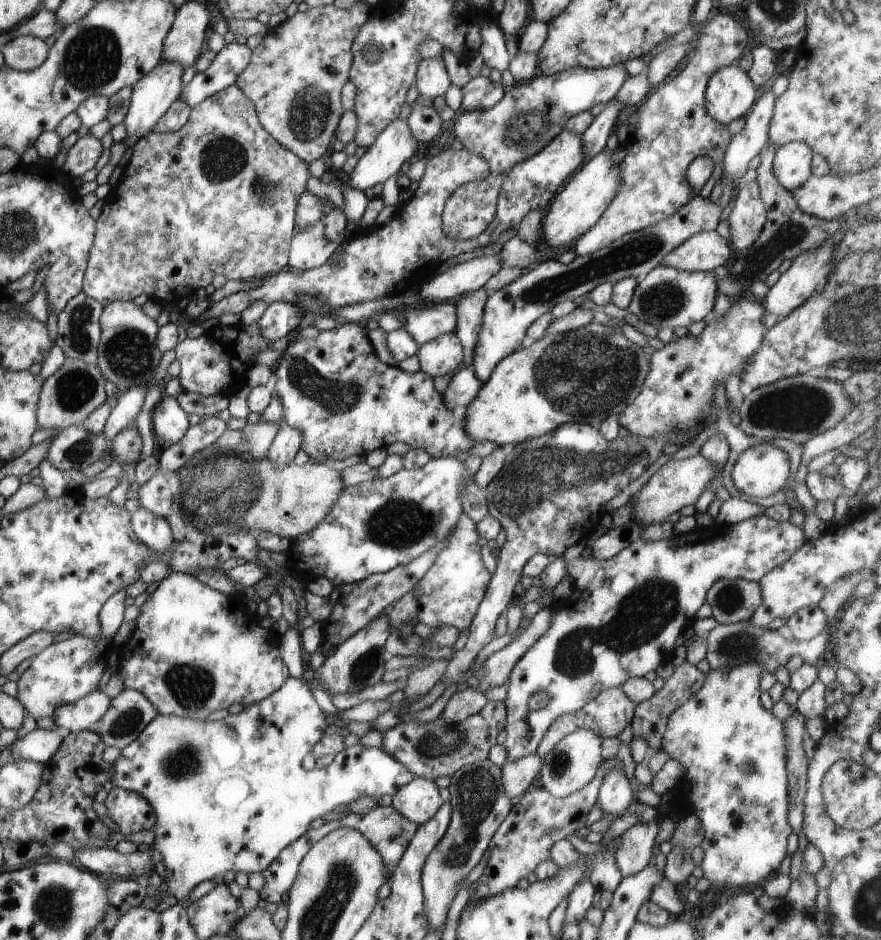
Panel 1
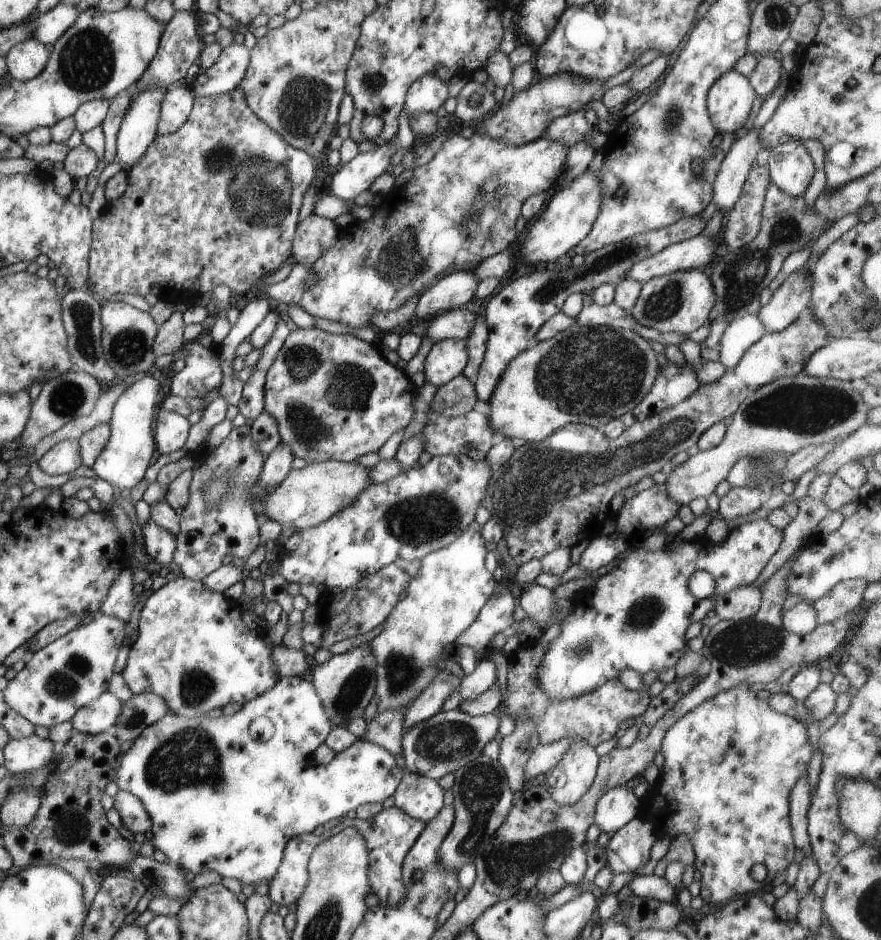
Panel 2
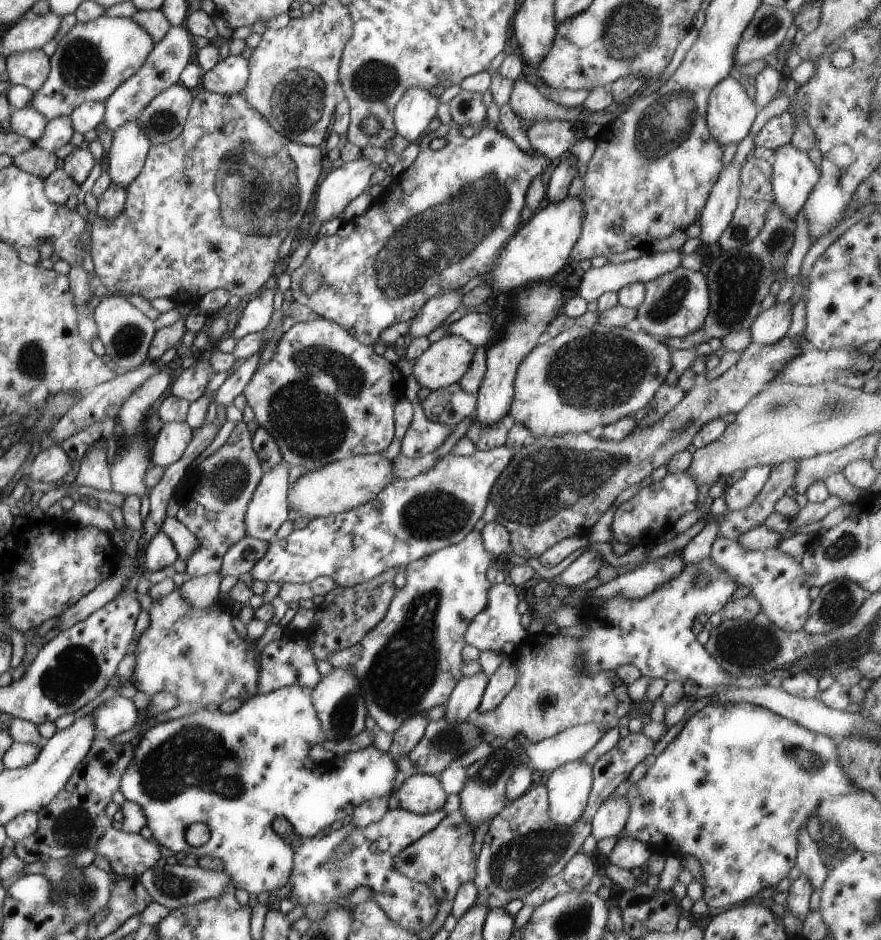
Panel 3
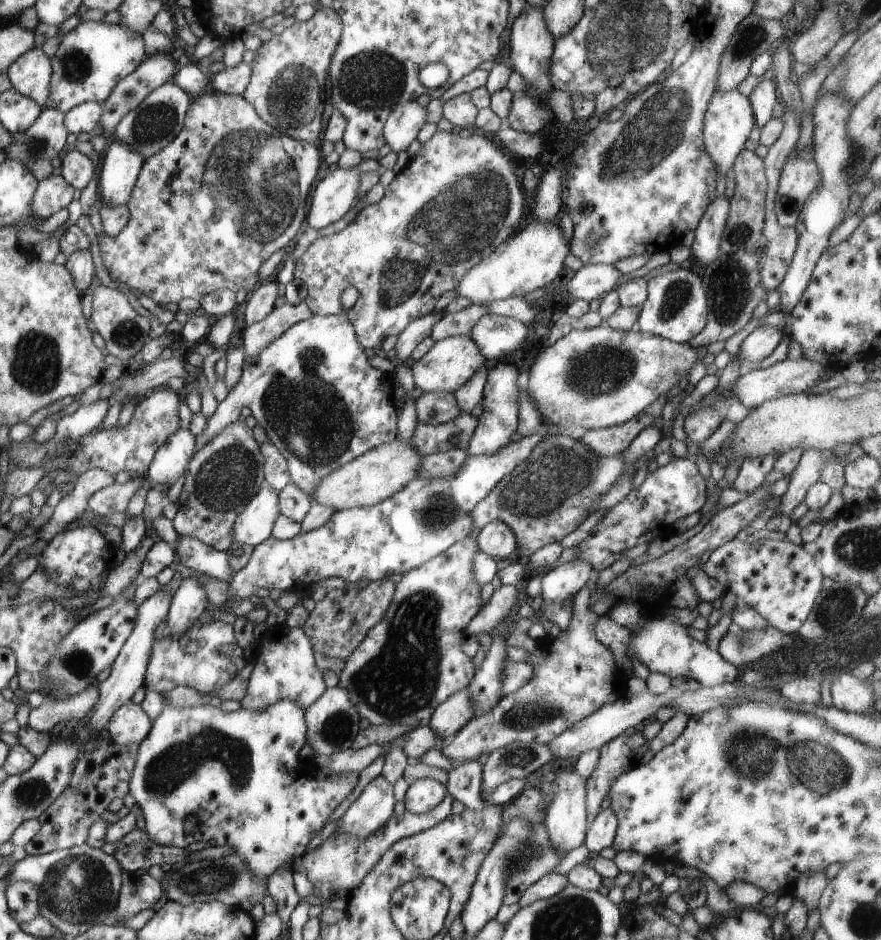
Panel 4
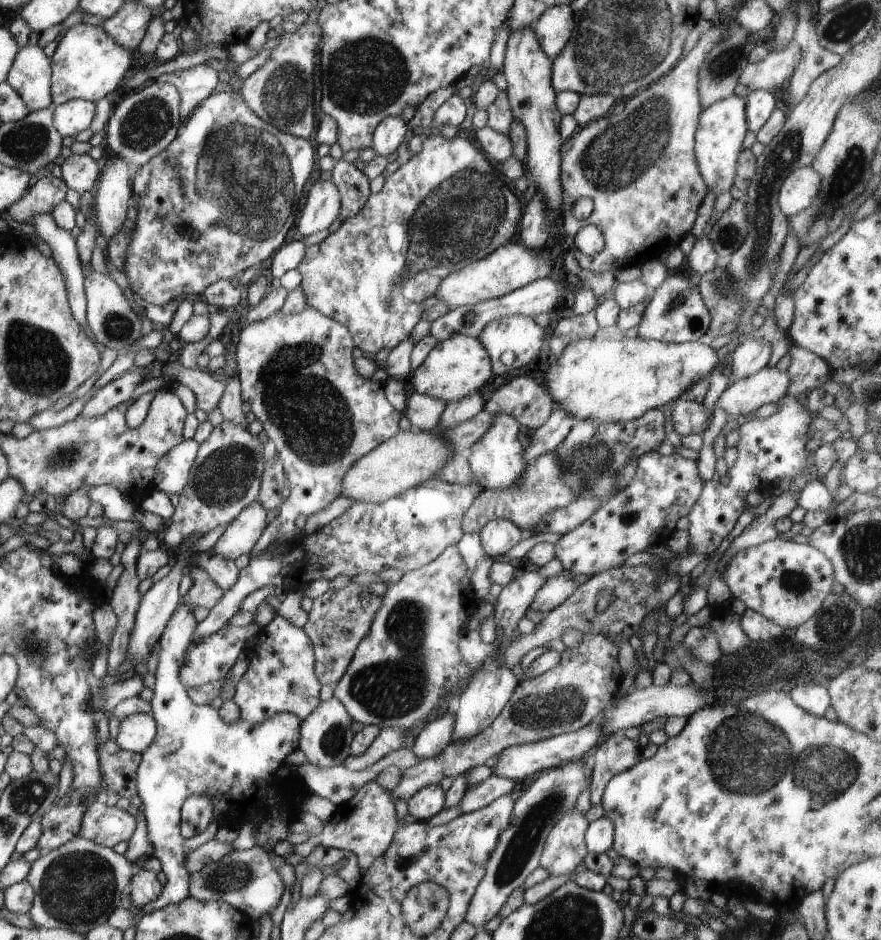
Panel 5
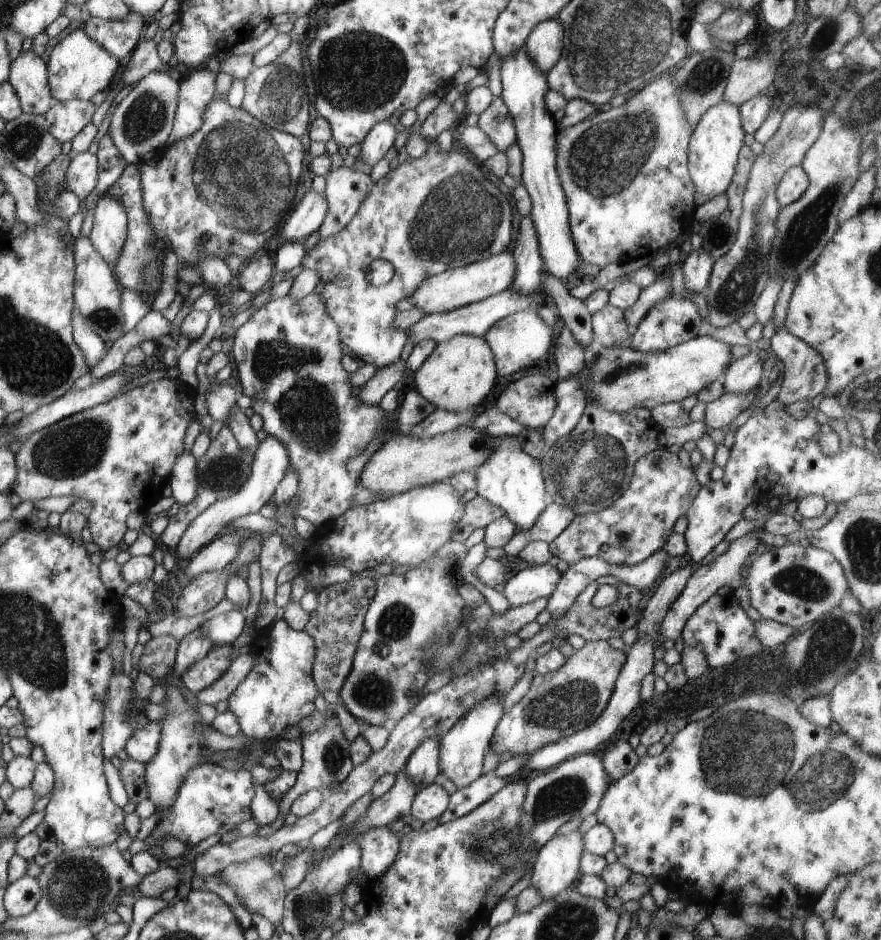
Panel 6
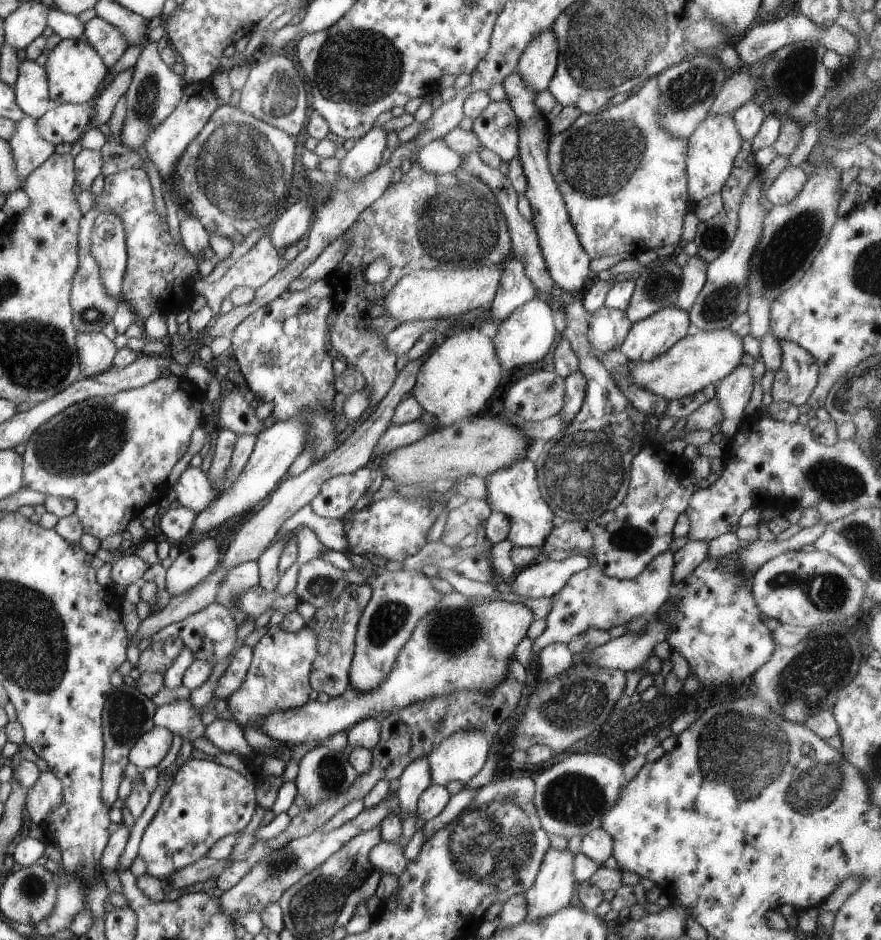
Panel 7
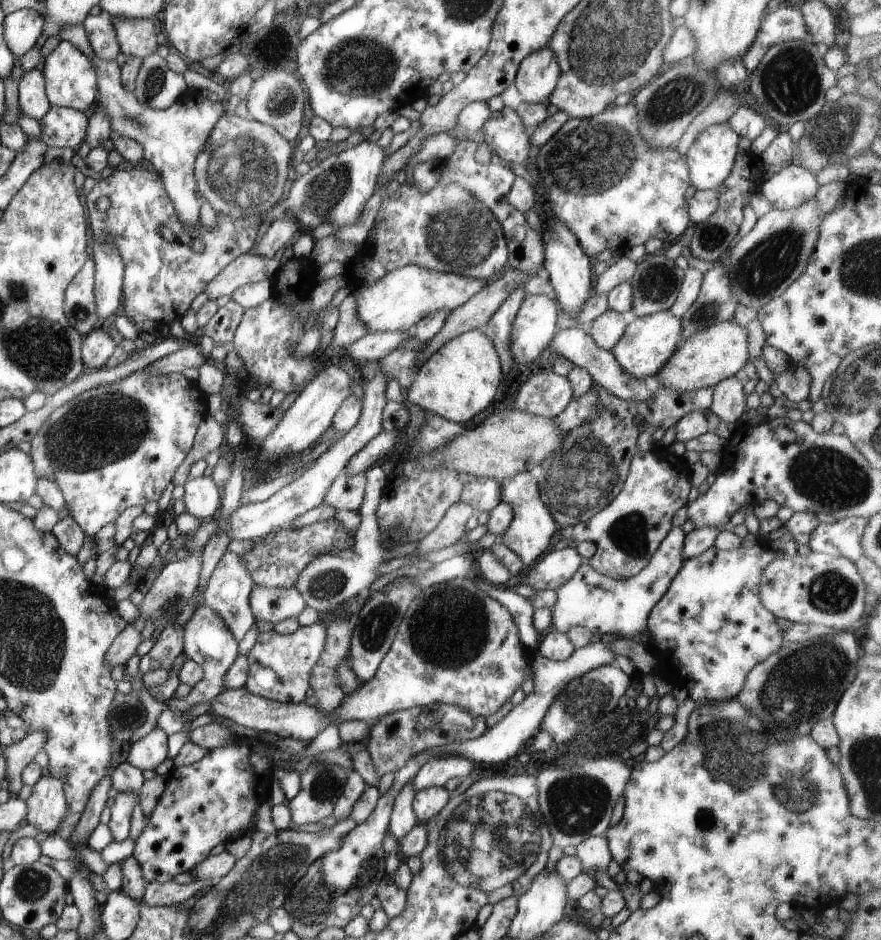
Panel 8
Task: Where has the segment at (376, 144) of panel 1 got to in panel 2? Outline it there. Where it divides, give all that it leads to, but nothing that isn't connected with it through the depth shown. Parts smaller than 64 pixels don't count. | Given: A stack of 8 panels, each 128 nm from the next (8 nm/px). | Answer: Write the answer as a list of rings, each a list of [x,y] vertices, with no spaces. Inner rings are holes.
[[[396,139],[389,140],[385,145],[375,145],[368,152],[358,153],[354,158],[351,158],[346,164],[337,167],[337,172],[331,176],[329,180],[328,194],[334,198],[339,198],[343,201],[353,201],[357,194],[368,190],[372,182],[374,182],[389,165],[389,158],[398,148]],[[388,143],[394,143],[394,148],[389,148]]]

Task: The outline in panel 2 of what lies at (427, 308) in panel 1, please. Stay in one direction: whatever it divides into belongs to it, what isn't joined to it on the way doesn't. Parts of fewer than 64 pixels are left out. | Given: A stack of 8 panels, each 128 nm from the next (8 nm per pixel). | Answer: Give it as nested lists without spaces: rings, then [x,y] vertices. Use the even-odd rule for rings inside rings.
[[[455,308],[436,315],[428,321],[425,337],[431,341],[452,338],[465,341],[476,324],[476,314],[463,308]]]

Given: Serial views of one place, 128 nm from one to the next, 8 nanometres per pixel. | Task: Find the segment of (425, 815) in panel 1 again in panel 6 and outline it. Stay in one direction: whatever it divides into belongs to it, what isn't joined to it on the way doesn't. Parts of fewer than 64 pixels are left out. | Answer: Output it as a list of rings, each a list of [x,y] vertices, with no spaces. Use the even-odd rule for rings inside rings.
[[[438,780],[416,792],[410,805],[410,814],[415,820],[426,823],[438,818],[447,809],[447,804],[447,792]]]

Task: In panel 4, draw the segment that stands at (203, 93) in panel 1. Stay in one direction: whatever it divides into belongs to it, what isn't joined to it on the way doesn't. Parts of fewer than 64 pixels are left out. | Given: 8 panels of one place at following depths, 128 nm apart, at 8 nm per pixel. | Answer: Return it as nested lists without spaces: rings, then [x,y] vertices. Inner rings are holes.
[[[241,61],[237,66],[223,68],[215,74],[208,74],[208,90],[222,92],[228,95],[242,95],[249,82],[251,67]]]

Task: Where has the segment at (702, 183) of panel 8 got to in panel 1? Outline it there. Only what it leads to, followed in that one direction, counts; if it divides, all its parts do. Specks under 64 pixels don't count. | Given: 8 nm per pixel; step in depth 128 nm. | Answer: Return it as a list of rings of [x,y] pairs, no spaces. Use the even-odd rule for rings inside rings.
[[[736,64],[721,67],[708,79],[705,88],[707,115],[726,126],[746,114],[757,100],[757,91]]]

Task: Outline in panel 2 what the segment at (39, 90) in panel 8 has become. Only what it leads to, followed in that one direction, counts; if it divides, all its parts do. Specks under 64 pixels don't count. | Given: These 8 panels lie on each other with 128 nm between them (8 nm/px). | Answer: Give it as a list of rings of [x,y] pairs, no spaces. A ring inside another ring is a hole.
[[[24,39],[3,53],[6,75],[18,82],[28,82],[42,73],[48,60],[43,44],[32,39]]]

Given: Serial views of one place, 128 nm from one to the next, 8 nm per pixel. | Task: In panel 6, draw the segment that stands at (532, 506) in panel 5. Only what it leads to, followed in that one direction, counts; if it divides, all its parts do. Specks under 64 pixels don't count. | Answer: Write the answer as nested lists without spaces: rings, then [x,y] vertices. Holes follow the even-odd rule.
[[[476,495],[463,505],[463,513],[454,525],[449,540],[463,543],[474,529],[484,528],[490,521],[502,515],[497,506]]]

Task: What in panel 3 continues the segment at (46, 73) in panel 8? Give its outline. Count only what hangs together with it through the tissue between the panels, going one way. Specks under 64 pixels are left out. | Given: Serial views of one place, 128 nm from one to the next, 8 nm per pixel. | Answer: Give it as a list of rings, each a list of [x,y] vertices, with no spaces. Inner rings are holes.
[[[103,14],[83,23],[77,21],[57,42],[55,51],[49,57],[49,74],[39,90],[32,93],[28,103],[48,121],[58,116],[68,116],[76,106],[85,101],[104,102],[119,84],[123,84],[141,68],[153,45],[153,40],[143,30],[143,26],[135,24],[129,17],[108,17]]]

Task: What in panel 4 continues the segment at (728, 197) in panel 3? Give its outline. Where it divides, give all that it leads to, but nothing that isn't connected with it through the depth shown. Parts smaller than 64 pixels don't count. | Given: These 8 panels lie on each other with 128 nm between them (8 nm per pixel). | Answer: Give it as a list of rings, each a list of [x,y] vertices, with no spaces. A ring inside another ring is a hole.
[[[725,194],[714,197],[703,210],[697,226],[694,228],[694,239],[690,245],[692,258],[706,266],[718,255],[721,232],[729,210],[729,198]]]

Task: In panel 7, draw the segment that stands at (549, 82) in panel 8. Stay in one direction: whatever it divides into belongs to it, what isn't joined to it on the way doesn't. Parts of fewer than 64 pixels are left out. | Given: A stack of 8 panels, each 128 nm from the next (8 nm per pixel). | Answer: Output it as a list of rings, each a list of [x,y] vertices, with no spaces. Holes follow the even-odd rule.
[[[548,29],[526,45],[515,71],[531,91],[545,91],[555,73],[557,58],[557,42],[553,32]]]

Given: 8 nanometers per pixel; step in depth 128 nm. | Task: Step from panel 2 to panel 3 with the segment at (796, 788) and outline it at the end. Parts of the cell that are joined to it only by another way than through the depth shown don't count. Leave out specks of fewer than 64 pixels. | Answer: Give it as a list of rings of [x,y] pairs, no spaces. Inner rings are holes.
[[[805,825],[797,830],[797,842],[796,865],[800,872],[809,878],[812,890],[817,890],[822,886],[828,870],[819,857],[817,844],[805,830]]]

